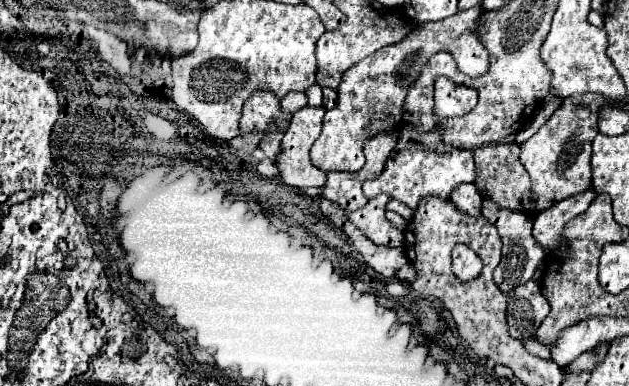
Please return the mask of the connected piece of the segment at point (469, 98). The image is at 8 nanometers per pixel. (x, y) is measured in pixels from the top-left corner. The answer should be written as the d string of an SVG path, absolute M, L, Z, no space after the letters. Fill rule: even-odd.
M449 77L435 79L435 115L457 117L469 113L477 105L477 91L453 83Z

